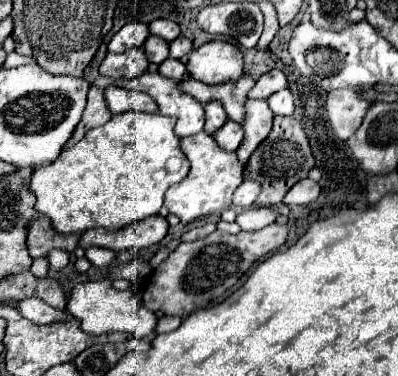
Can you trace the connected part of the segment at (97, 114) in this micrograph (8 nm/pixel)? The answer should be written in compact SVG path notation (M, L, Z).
M92 86L90 92L88 92L88 102L86 102L82 120L78 122L78 128L74 130L72 138L66 142L64 150L70 148L70 146L74 146L76 142L80 142L90 128L96 128L96 126L102 126L104 122L108 122L110 116L112 114L108 112L108 106L106 106L106 100L104 100L104 90Z

